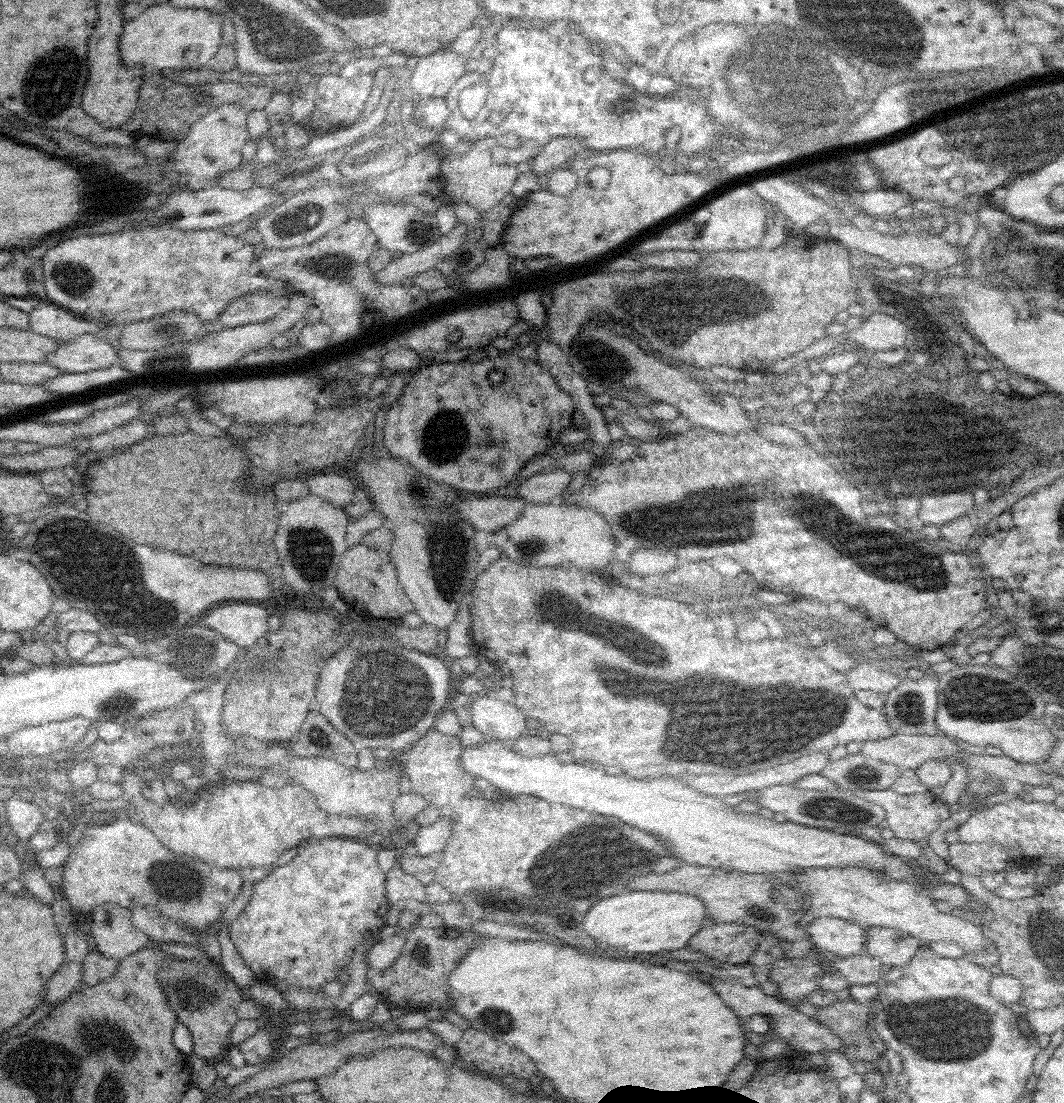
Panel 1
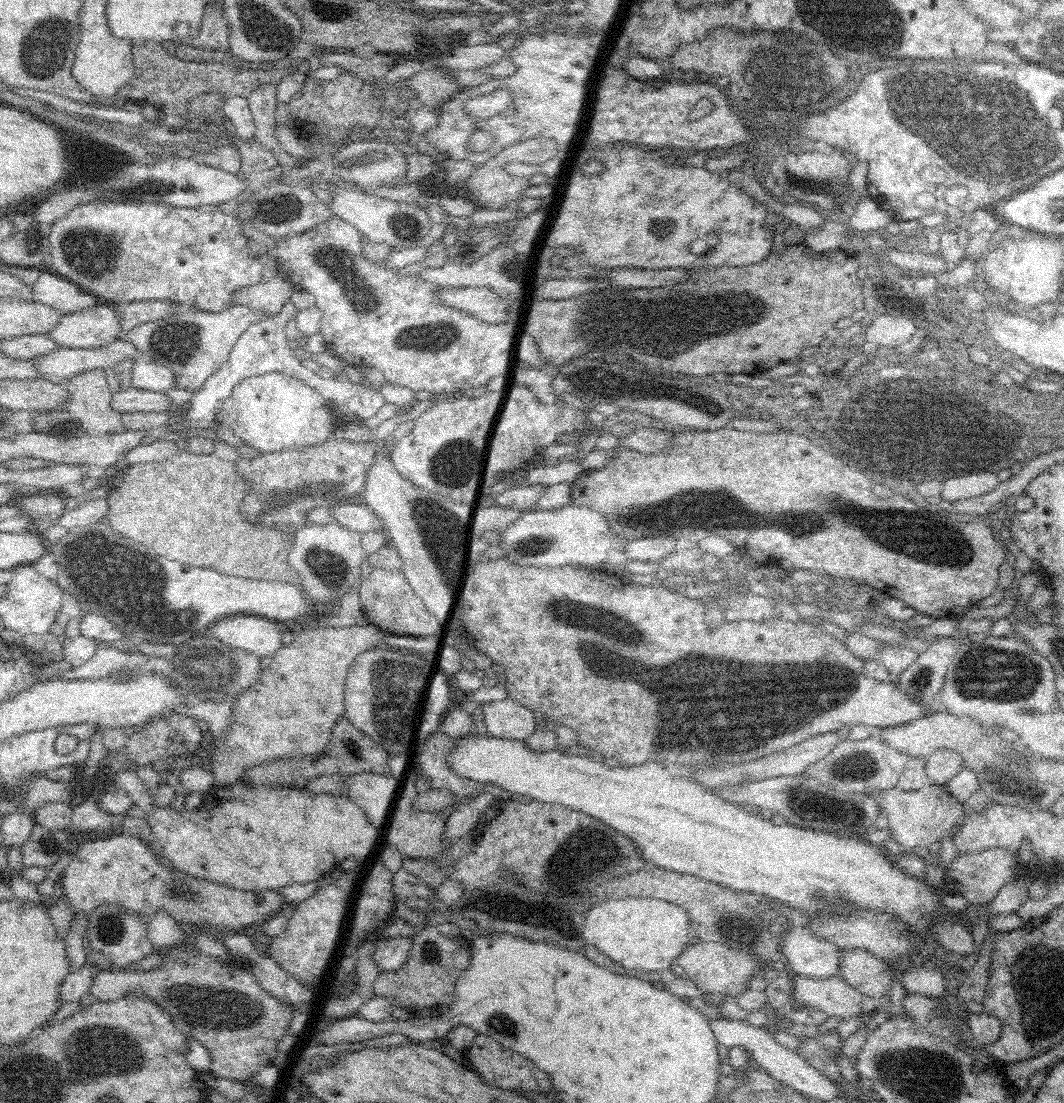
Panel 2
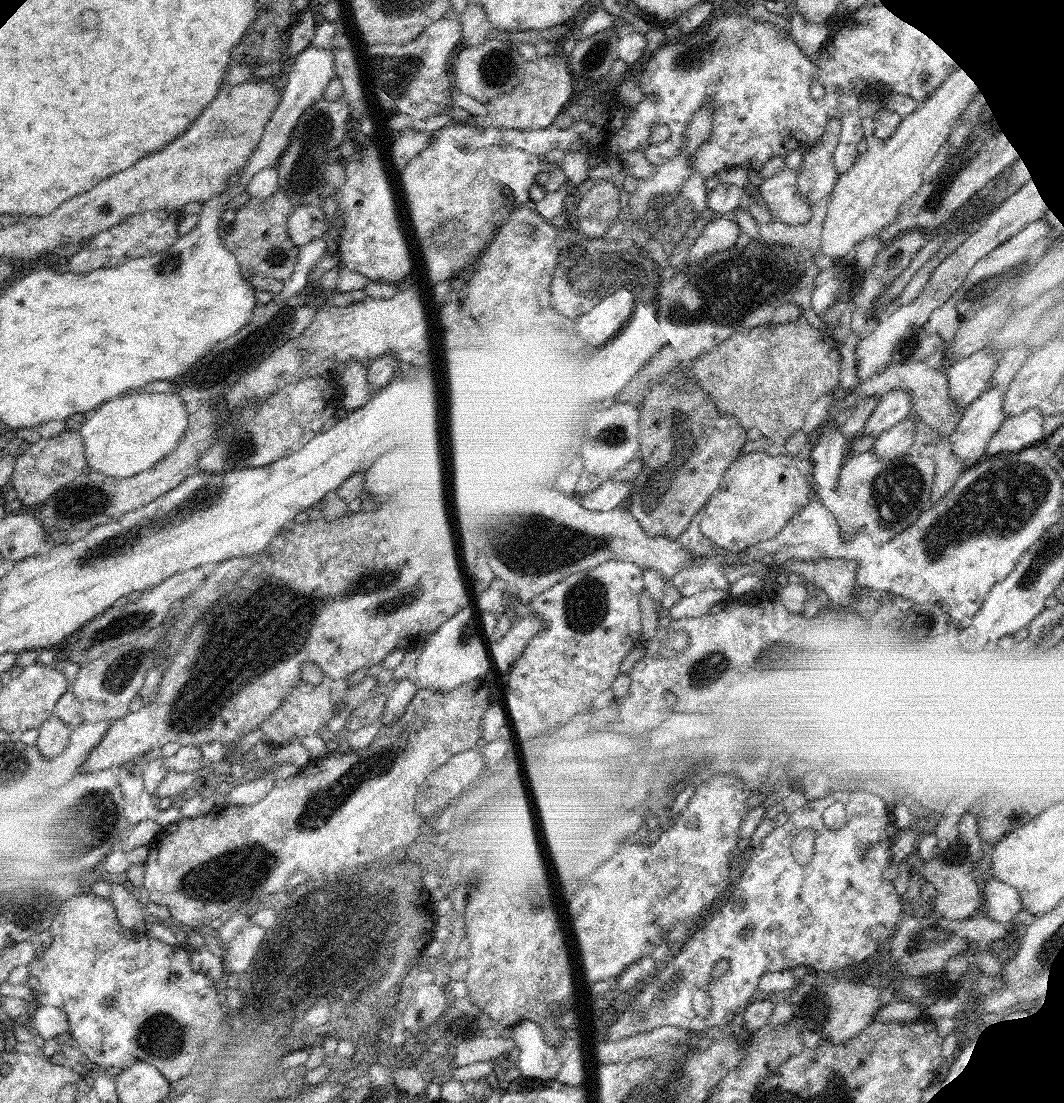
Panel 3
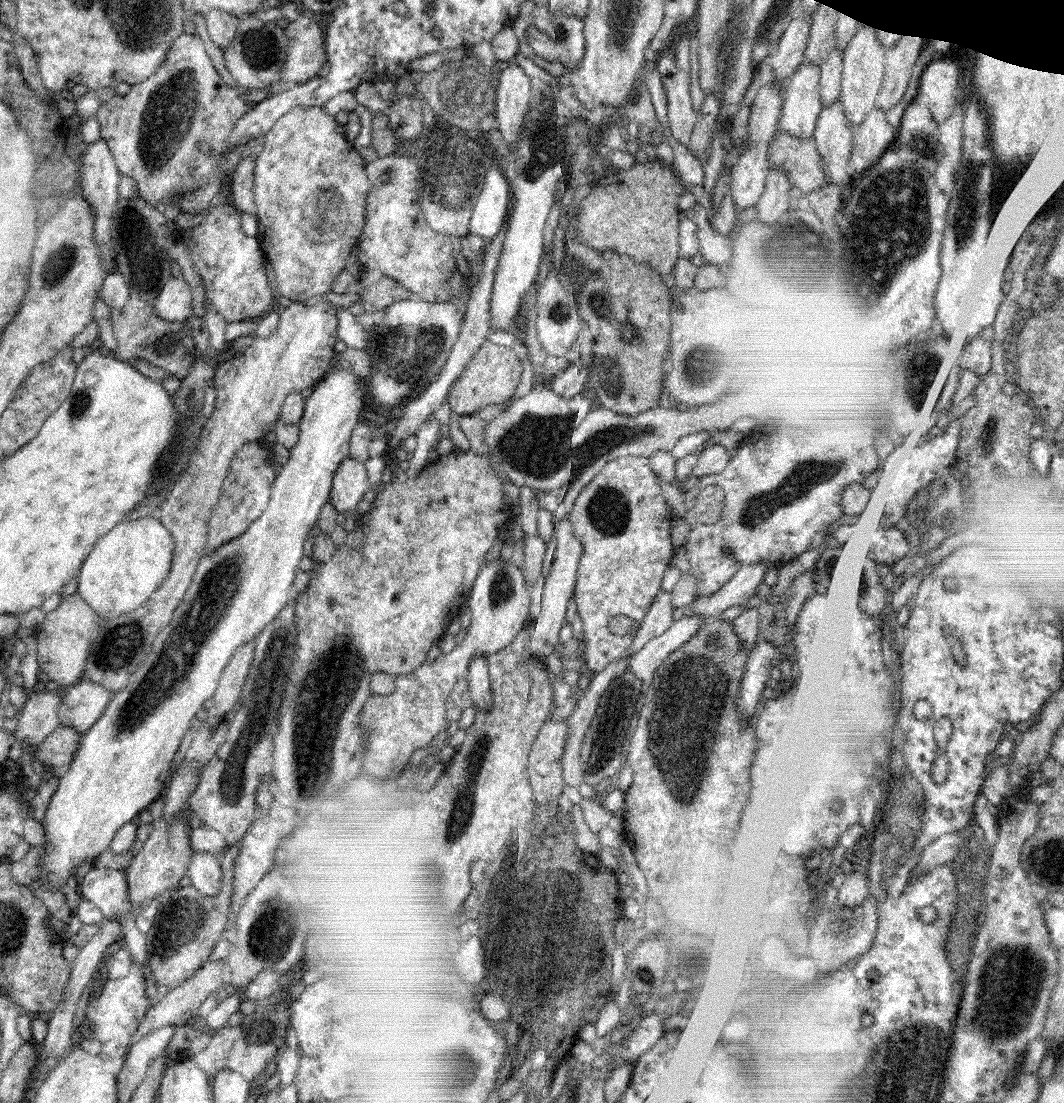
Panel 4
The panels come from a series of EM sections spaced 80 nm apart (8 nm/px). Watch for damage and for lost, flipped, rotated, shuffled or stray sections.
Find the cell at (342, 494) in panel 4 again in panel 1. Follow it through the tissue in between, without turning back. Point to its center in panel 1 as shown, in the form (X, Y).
(497, 719)

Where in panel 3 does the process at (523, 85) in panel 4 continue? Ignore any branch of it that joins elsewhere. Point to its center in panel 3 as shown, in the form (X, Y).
(721, 233)

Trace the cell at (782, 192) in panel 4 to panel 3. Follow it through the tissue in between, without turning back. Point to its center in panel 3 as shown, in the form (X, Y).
(896, 441)

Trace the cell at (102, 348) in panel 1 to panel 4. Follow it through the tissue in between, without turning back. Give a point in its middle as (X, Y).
(833, 136)

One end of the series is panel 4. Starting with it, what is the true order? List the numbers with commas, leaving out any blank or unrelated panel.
4, 3, 2, 1

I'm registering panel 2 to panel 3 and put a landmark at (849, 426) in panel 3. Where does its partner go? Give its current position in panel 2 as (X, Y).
(161, 421)

